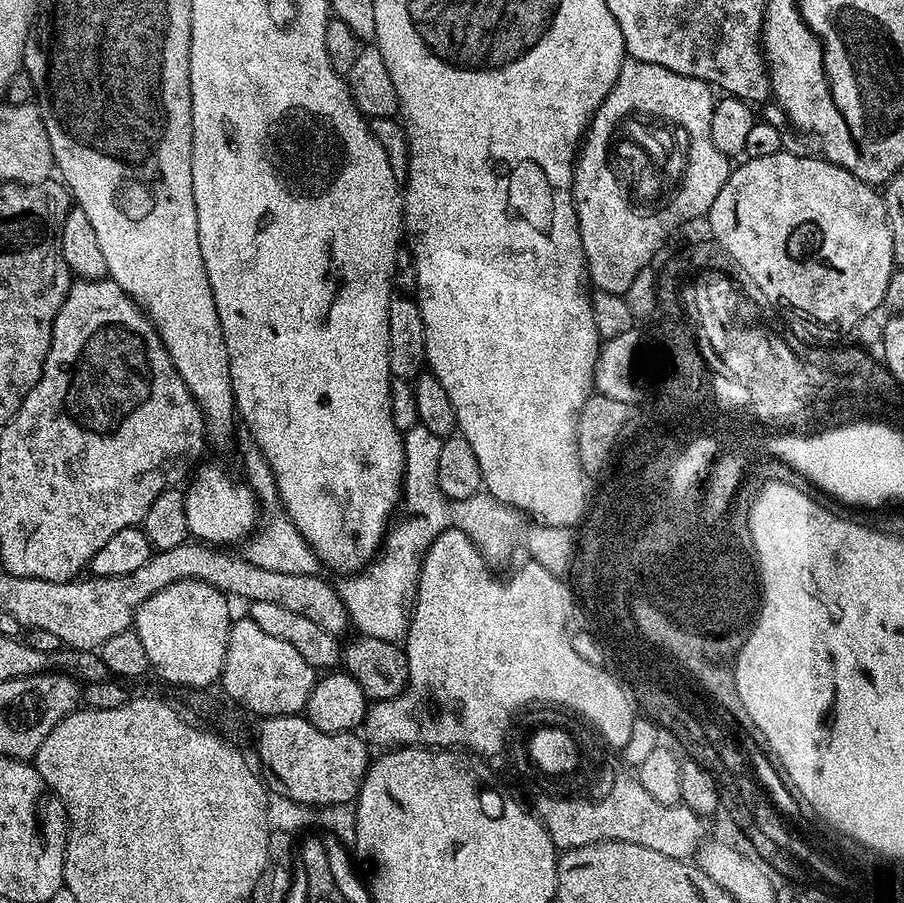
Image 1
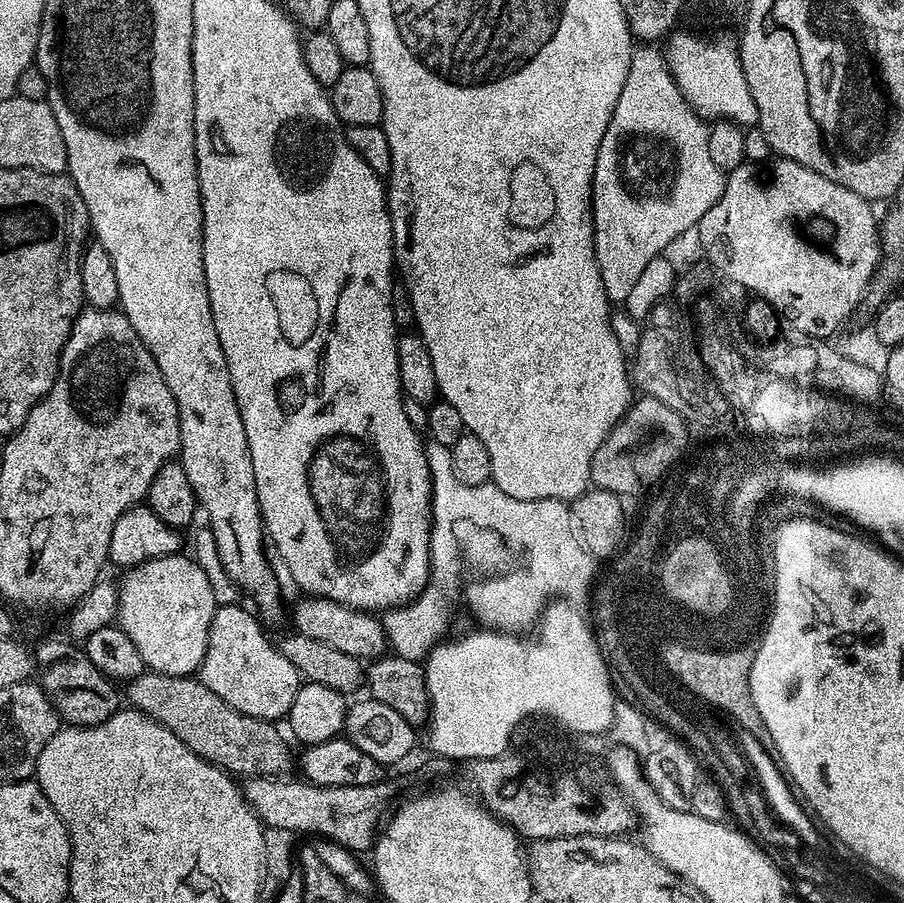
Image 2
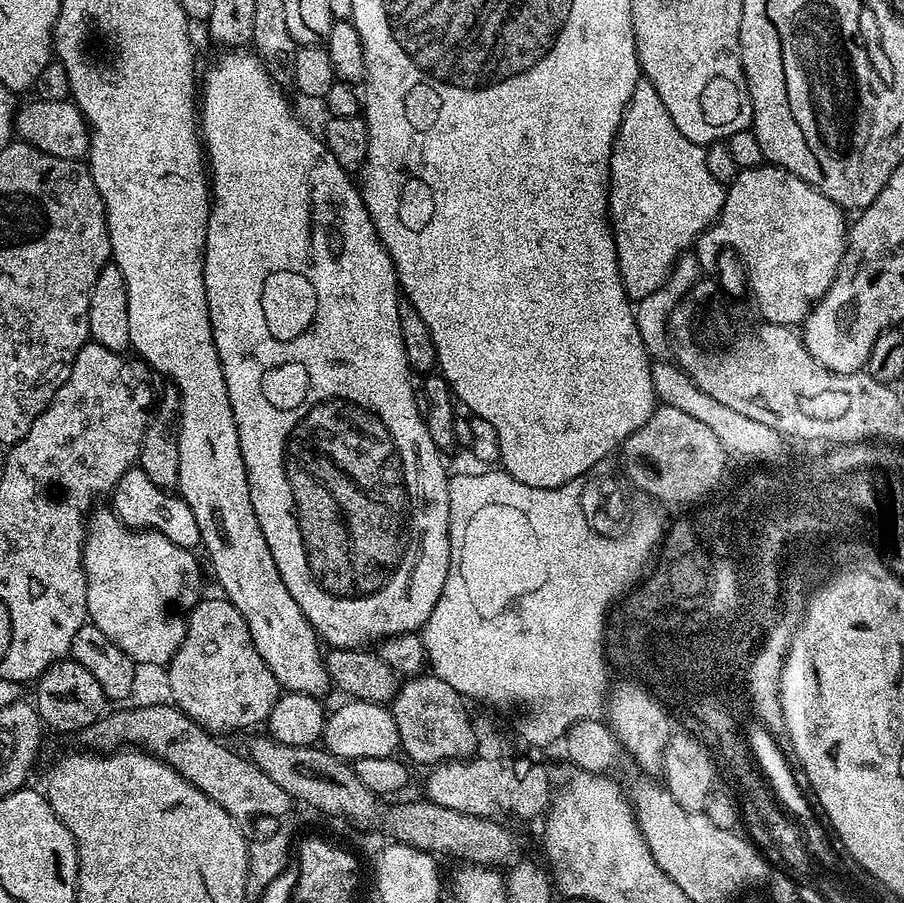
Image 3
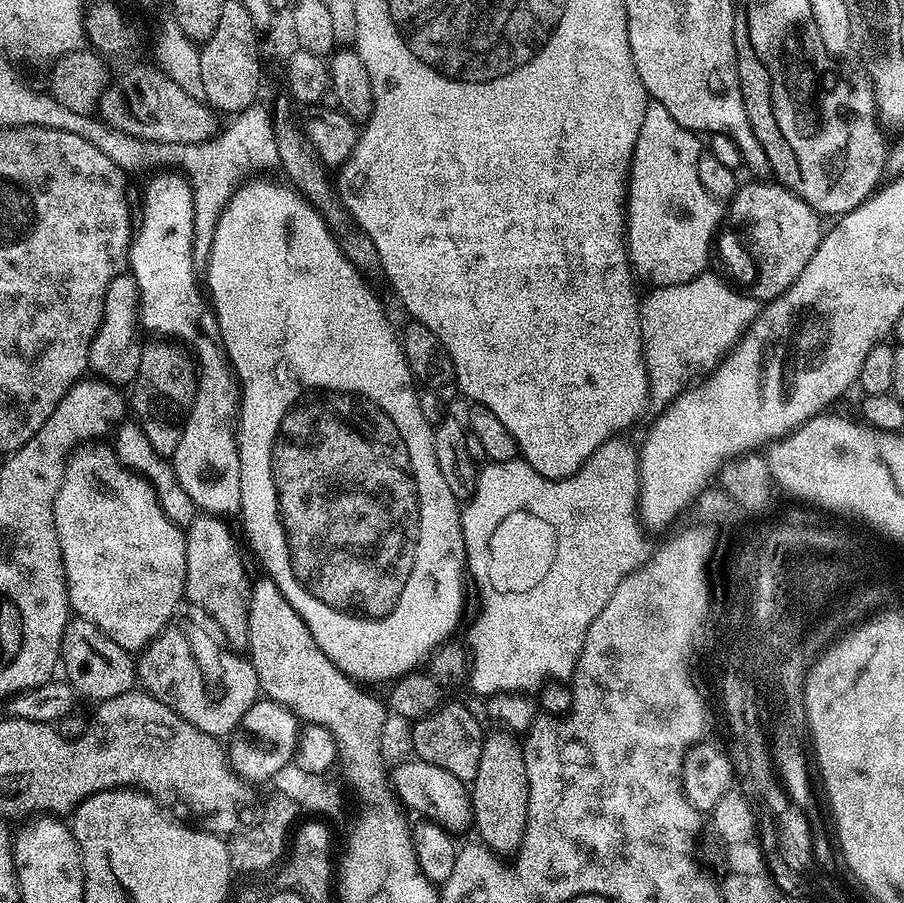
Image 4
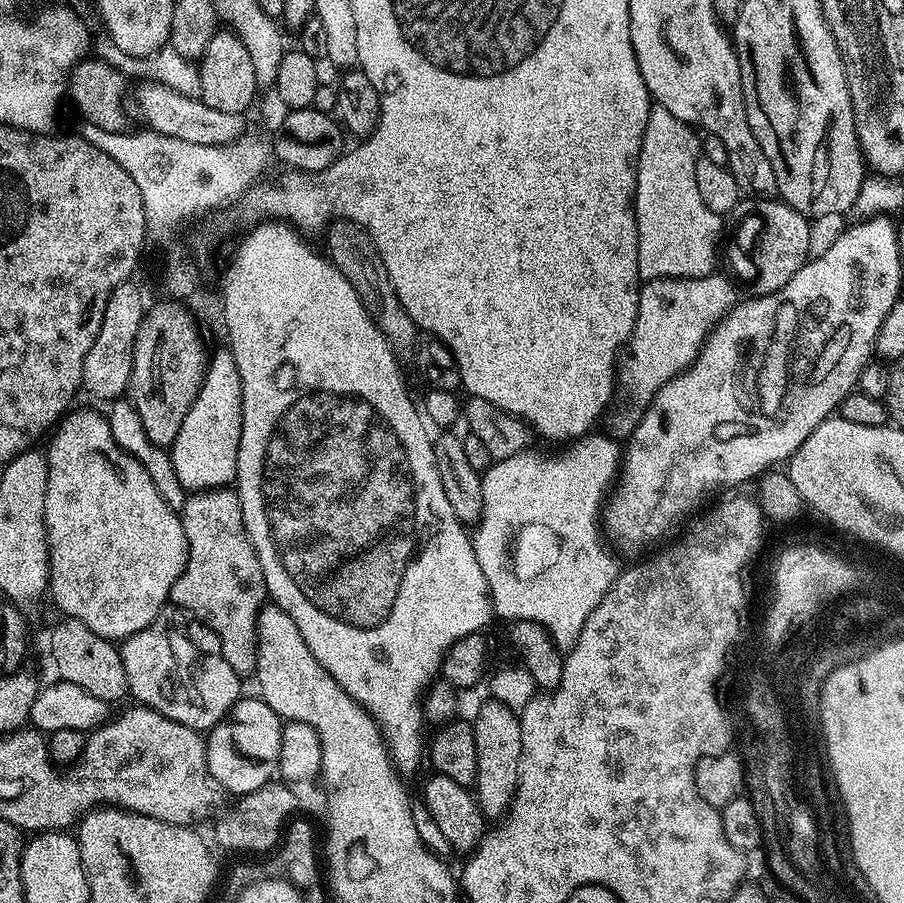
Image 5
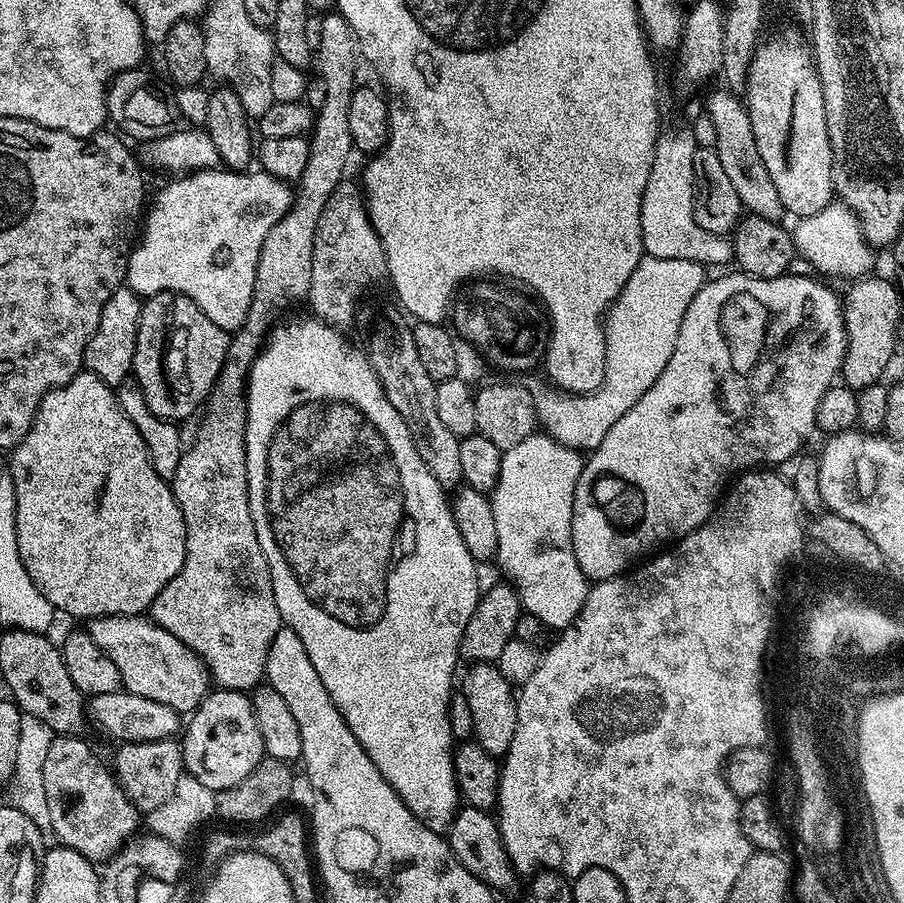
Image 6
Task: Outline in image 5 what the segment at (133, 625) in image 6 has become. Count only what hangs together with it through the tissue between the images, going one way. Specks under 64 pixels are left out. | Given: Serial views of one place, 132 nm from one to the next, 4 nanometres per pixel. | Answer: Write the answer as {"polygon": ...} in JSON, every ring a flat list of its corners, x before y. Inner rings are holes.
{"polygon":[[165,607,153,624,138,630,138,634,128,637,119,645,120,657,126,670,128,691,131,699,136,699,133,701,139,702,143,707,152,708,174,722,182,722,182,726,211,730,232,711,237,700,241,699,242,678,232,669,230,662,224,660,223,655,211,656,208,652,200,652,199,646,172,621,176,615,178,612,175,607]]}

